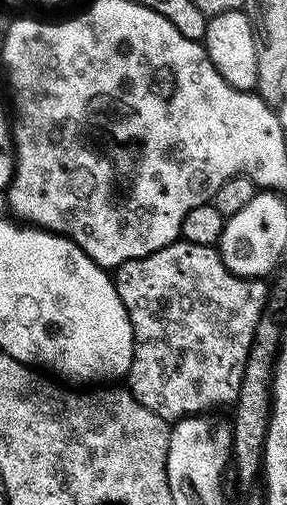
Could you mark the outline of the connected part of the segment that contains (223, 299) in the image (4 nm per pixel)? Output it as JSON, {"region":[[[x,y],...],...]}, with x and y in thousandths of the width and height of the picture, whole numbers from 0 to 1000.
{"region":[[[620,477],[512,509],[446,513],[404,531],[415,596],[443,612],[463,653],[463,713],[443,745],[443,772],[484,802],[554,818],[582,834],[739,816],[742,806],[822,798],[861,727],[892,646],[934,604],[941,562],[923,552],[833,549],[791,533],[753,487]]]}

